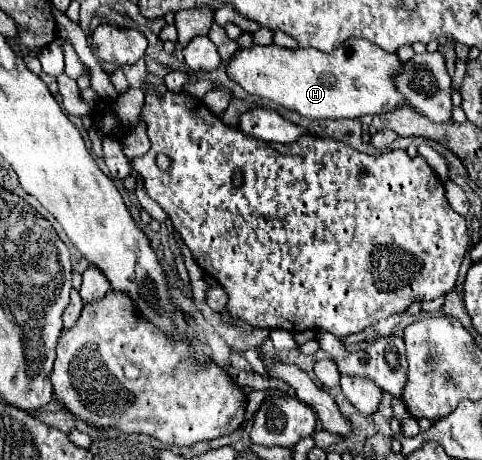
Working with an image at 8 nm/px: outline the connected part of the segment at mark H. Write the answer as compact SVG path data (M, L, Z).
M348 39L330 53L312 47L286 49L274 43L252 45L238 49L226 65L228 77L248 95L272 101L306 119L352 119L370 113L388 113L404 101L392 83L392 75L398 71L400 61L394 53L386 53L364 39Z

